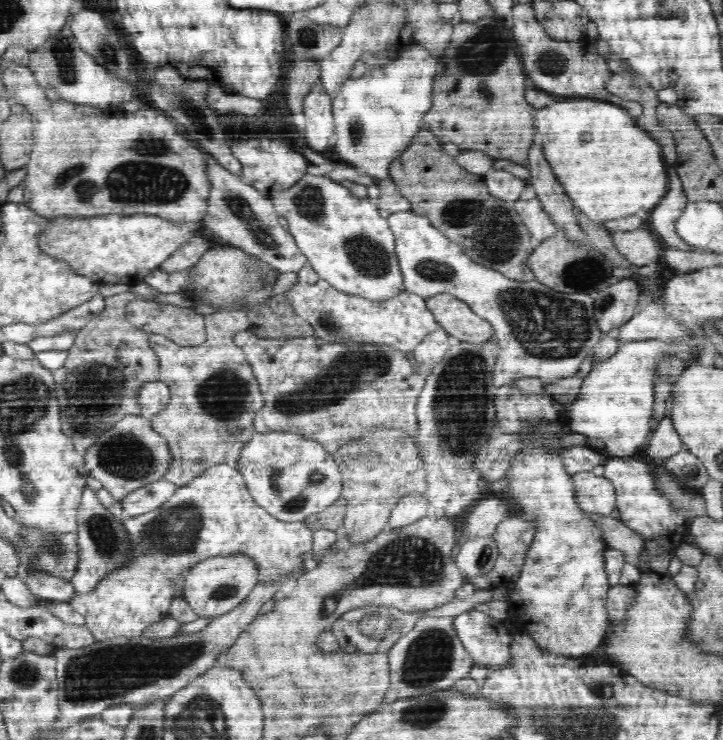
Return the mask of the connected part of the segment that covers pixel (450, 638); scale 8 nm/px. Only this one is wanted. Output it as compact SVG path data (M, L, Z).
M419 617L414 629L404 633L393 645L387 653L390 684L383 698L388 704L396 699L453 688L458 680L469 676L475 664L454 629L452 617Z

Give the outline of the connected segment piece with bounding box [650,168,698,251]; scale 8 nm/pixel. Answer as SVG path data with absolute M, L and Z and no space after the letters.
M672 168L668 172L670 172L668 192L662 198L662 202L650 214L650 230L656 232L668 247L682 251L698 250L682 240L676 232L676 227L674 227L684 212L687 194L683 191L682 181L680 181L678 174Z

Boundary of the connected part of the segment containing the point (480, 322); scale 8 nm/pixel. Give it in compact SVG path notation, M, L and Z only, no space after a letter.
M436 295L426 299L426 306L433 312L441 328L462 342L486 344L494 341L492 325L454 295Z

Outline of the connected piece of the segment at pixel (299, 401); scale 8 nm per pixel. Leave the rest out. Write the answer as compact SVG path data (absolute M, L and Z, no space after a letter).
M248 330L234 334L232 339L245 352L262 393L263 407L256 411L252 426L255 432L282 430L313 437L331 455L346 441L358 438L362 432L374 428L374 424L402 428L414 438L417 427L410 426L410 422L417 422L415 408L418 396L425 386L425 374L418 373L418 369L398 349L390 345L353 340L326 342L316 336L260 338Z

